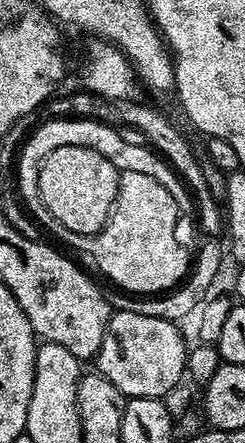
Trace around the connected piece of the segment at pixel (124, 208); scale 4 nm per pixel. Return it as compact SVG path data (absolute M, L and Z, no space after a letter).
M135 170L120 173L118 198L112 208L106 226L96 236L72 236L70 242L76 248L88 252L92 248L92 260L100 267L102 275L115 287L128 294L163 294L179 285L190 271L190 252L180 245L176 237L176 223L181 223L178 202L162 186L162 182L154 182L147 174L138 174Z

